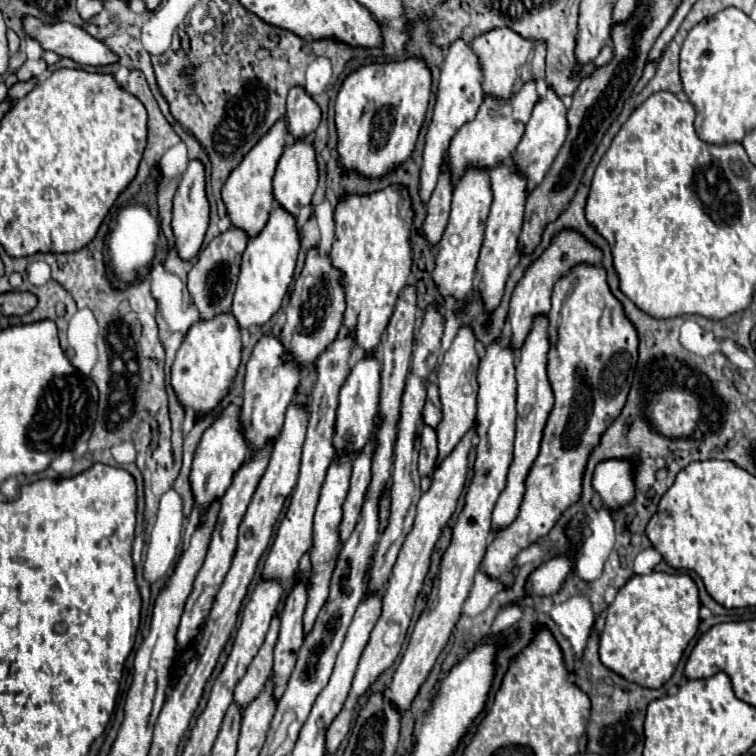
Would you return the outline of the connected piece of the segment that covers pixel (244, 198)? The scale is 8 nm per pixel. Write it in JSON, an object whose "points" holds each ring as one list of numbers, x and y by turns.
{"points":[[281,119,273,125,273,131,269,131,269,135,265,135,265,139,261,139,261,143,257,143,257,147,253,147,253,151,249,151,249,155,245,155,245,159,239,163,239,167,233,169,233,173,229,175,229,179,221,191,231,225,235,229,241,229,247,237,257,237,269,221,269,213,275,205,273,193,271,193,271,181,275,175,277,161,285,149,285,143,287,143,285,119]]}

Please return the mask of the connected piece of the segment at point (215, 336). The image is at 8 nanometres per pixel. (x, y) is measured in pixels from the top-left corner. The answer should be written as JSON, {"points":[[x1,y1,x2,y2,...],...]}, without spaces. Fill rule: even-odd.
{"points":[[225,313,225,315,217,315,217,319,209,321,209,323,201,323,197,321,189,333,185,335,183,339,183,345,179,347,177,351,177,357,173,361,173,367,171,367,171,385,173,385,173,391,177,395,177,401,181,403,181,407,187,411,191,409,195,413,195,419,205,419,207,415,211,415,211,411,223,401,223,397,229,393,231,385,233,385,233,379,237,375,237,369,241,365,241,333,239,333,239,327,237,327,237,321,233,319,231,313]]}

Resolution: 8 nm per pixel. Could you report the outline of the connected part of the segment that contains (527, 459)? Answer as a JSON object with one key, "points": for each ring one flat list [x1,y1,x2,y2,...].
{"points":[[537,317,531,333,519,351,519,365,515,369,515,379,517,379,517,437,515,437,515,457,509,467,509,477,507,477,507,487,501,493,495,511,493,511,493,529,507,527,513,523,517,517,517,507,521,505,521,495,525,493,525,475,529,473,529,467,533,465,539,443,541,443,541,431,545,427,545,419,549,417,549,411,553,409,553,391,549,387,547,371,545,371,545,355,549,351,549,339,545,335,547,327,547,317]]}

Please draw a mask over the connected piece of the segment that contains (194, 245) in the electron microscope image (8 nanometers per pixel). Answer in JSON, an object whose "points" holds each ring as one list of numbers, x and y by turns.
{"points":[[191,161,187,165,185,175,181,177,179,187,177,187,177,193,173,199,173,219,171,219,175,247,183,261,191,261,197,257,203,237,205,237,205,231,207,231,207,225,209,225,209,201,205,195,205,171,199,161]]}

